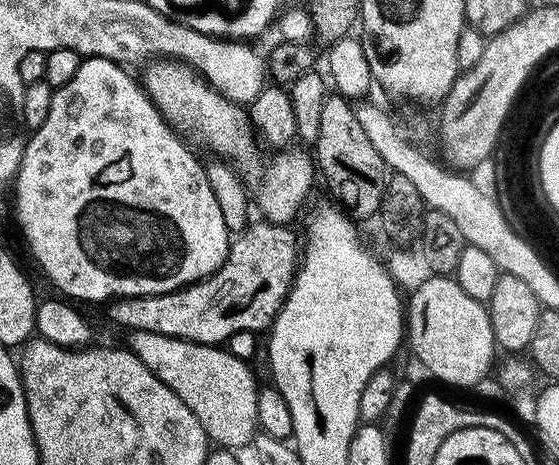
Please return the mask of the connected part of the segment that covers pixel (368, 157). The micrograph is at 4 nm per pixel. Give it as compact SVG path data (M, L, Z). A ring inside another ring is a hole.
M328 94L321 106L321 123L317 130L317 142L313 146L313 159L318 175L327 183L330 195L352 217L372 216L384 207L383 186L385 165L376 148L369 142L368 135L357 122L352 101L338 94Z

